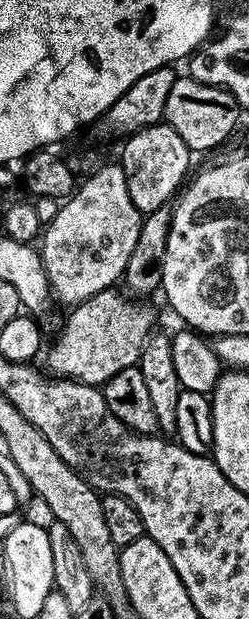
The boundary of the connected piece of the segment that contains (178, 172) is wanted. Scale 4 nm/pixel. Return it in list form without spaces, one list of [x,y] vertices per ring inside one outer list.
[[[160,122],[132,133],[122,144],[121,163],[133,206],[137,207],[140,215],[146,216],[157,208],[168,205],[192,171],[193,153],[185,146],[185,142],[181,142],[181,134],[177,134],[177,130],[173,130],[165,122]]]

